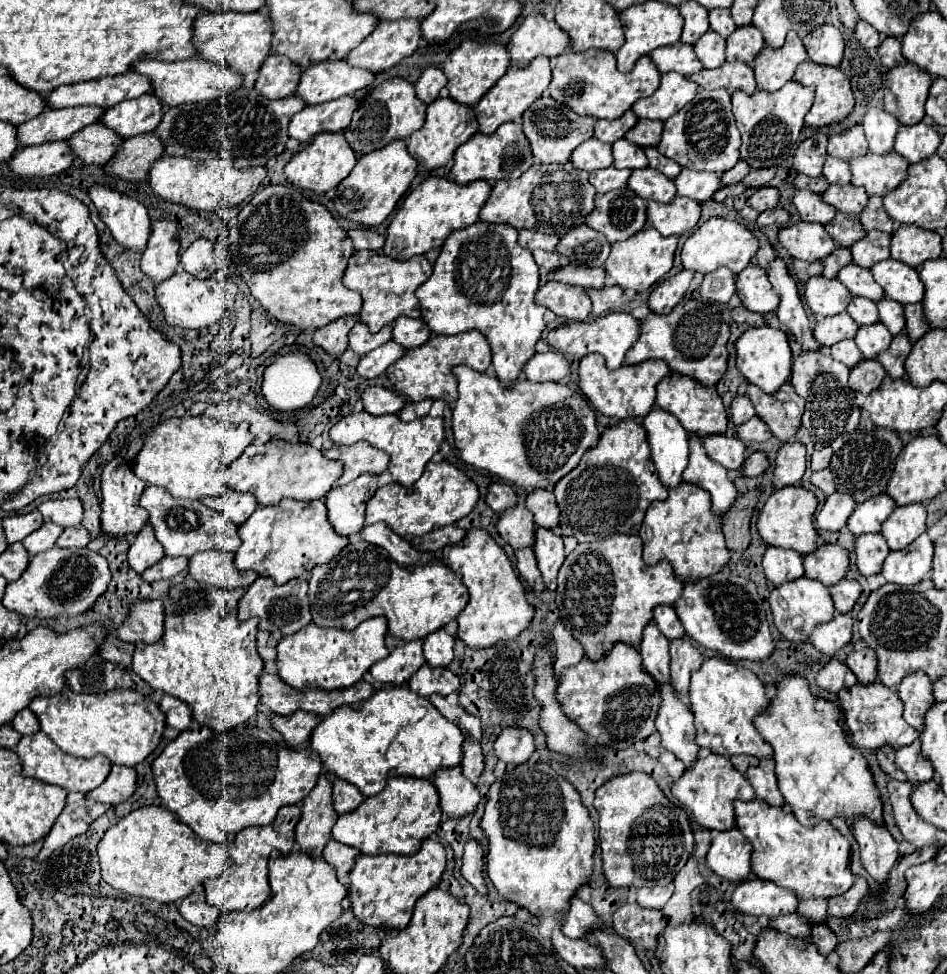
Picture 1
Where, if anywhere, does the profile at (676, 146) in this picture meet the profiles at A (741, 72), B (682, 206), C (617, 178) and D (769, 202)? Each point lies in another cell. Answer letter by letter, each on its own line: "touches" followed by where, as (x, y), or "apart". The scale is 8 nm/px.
A: touches (715, 88)
B: apart
C: apart
D: apart

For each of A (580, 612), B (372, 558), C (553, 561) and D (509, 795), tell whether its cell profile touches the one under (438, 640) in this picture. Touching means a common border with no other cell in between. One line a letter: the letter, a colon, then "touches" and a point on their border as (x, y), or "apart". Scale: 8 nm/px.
A: apart
B: touches (432, 633)
C: apart
D: apart

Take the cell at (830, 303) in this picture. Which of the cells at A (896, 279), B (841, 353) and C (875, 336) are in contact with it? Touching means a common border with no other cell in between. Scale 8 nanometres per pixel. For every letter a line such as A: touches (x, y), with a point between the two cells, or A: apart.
A: apart
B: apart
C: apart

